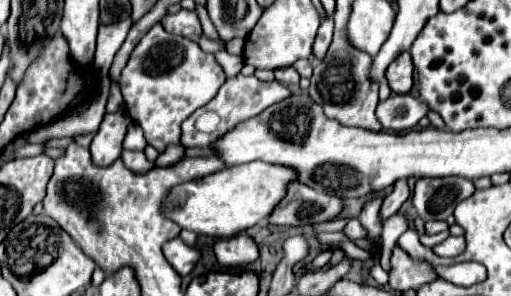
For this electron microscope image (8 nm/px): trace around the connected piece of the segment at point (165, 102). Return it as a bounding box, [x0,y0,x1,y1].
[119,22,227,152]

